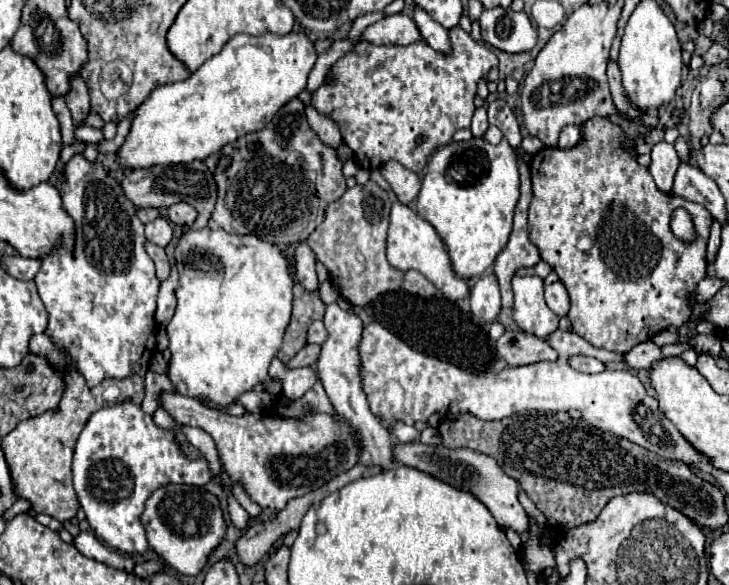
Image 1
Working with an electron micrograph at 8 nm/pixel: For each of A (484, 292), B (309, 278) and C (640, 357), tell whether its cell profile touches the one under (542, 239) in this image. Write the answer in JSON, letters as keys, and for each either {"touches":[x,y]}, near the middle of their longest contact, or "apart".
{"A":"apart","B":"apart","C":{"touches":[636,345]}}

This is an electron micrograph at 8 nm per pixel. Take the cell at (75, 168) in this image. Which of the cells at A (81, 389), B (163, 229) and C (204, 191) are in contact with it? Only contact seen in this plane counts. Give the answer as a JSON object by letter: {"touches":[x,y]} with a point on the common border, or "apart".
{"A":{"touches":[73,362]},"B":{"touches":[144,233]},"C":{"touches":[127,196]}}

